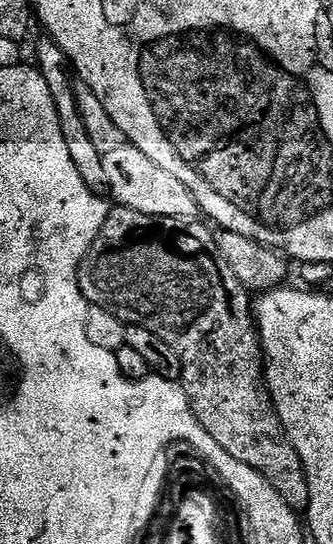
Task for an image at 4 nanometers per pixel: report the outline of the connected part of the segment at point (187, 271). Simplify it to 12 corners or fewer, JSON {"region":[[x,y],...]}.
{"region":[[109,212],[79,287],[181,360],[201,428],[297,512],[252,295],[212,227]]}

